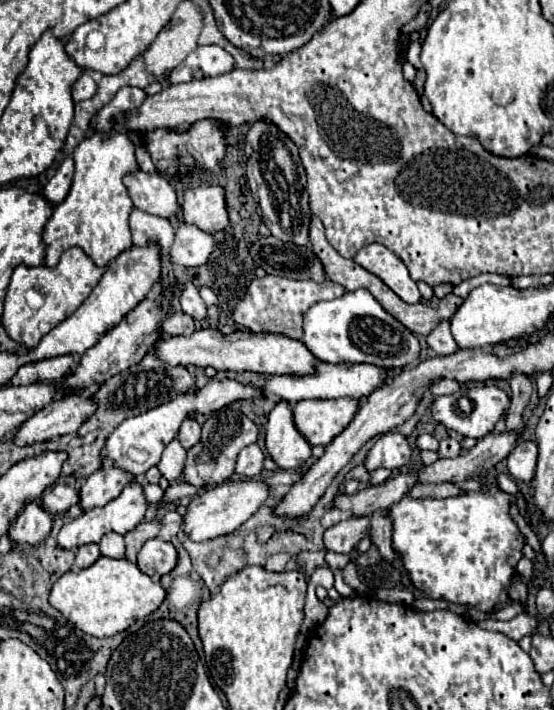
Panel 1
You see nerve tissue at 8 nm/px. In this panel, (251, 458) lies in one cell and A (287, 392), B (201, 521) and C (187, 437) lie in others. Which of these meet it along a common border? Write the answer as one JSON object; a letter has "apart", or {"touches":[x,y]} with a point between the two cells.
{"A":"apart","B":{"touches":[246,477]},"C":"apart"}

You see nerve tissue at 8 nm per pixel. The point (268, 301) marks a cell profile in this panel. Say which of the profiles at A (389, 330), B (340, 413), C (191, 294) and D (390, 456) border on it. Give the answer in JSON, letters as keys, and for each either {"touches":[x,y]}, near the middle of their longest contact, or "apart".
{"A":{"touches":[312,306]},"B":"apart","C":"apart","D":"apart"}

